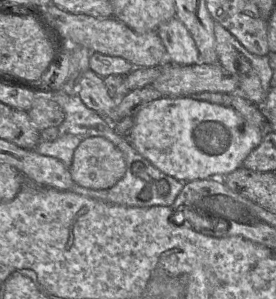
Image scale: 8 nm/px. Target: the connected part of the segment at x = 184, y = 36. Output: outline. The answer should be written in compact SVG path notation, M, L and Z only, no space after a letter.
M177 17L161 23L155 32L166 49L167 61L177 65L194 65L201 62L194 39Z

